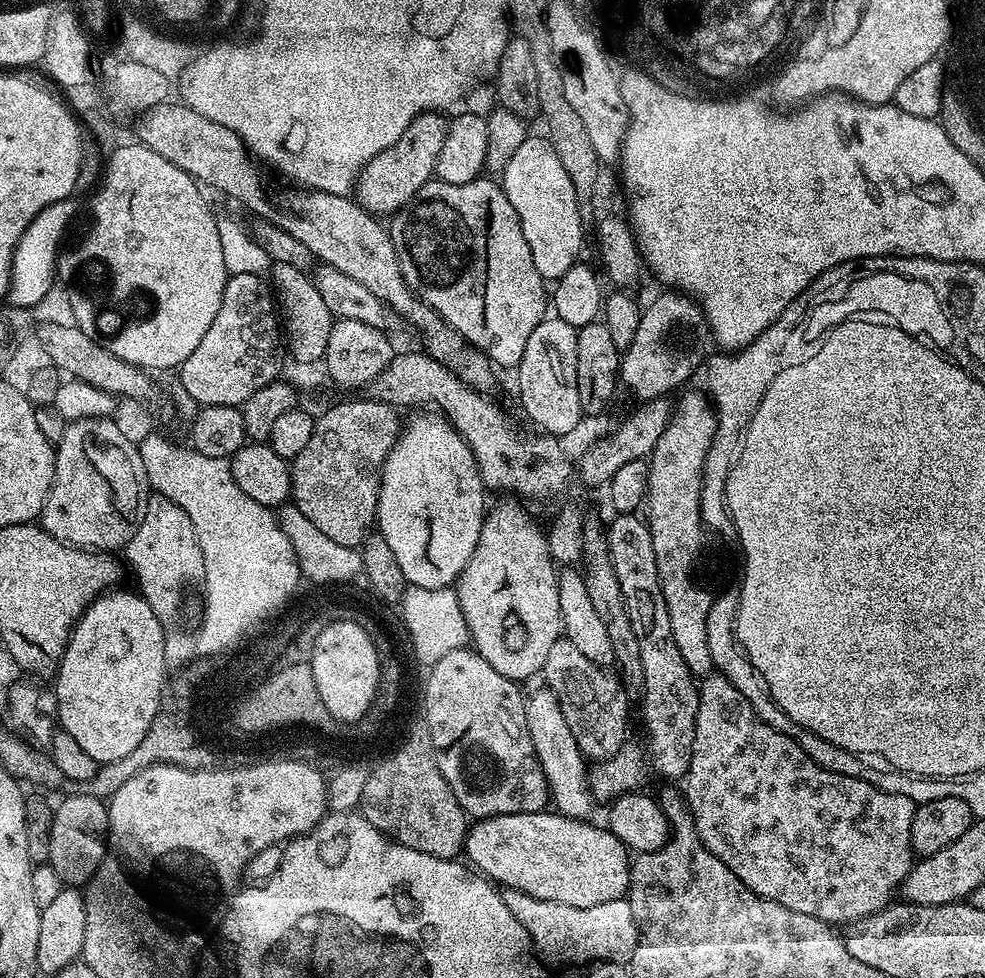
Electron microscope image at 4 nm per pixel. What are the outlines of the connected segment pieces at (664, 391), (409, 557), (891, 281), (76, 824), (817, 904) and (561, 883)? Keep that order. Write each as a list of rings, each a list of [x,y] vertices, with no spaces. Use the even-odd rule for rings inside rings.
[[[664,290],[664,293],[661,294],[657,300],[652,300],[646,307],[641,311],[640,321],[638,322],[638,330],[634,334],[634,342],[630,342],[630,346],[628,348],[623,349],[621,358],[620,358],[620,384],[622,385],[623,391],[624,388],[629,392],[632,396],[637,396],[635,399],[637,401],[643,402],[646,400],[653,400],[654,398],[658,398],[659,396],[668,396],[672,394],[672,391],[675,388],[683,389],[688,379],[691,378],[692,375],[695,374],[696,371],[701,371],[702,365],[706,360],[706,351],[704,352],[704,339],[707,341],[709,339],[710,333],[708,330],[708,322],[704,319],[704,312],[700,309],[700,305],[696,303],[695,300],[690,296],[684,295],[683,292],[677,292],[675,290]]]
[[[420,410],[415,415],[417,416],[409,424],[407,421],[403,425],[400,437],[396,440],[396,444],[390,450],[390,454],[384,463],[384,469],[380,475],[380,497],[378,498],[378,510],[376,511],[376,524],[379,532],[386,538],[386,542],[394,549],[394,554],[398,557],[398,566],[402,566],[404,579],[411,587],[446,588],[455,585],[456,581],[460,579],[466,562],[470,562],[470,554],[474,554],[474,546],[478,546],[478,534],[482,530],[486,515],[486,504],[484,508],[486,489],[480,477],[478,462],[474,462],[474,454],[470,450],[470,446],[464,441],[458,429],[448,421],[447,416],[442,416],[435,410]]]
[[[879,272],[861,280],[855,279],[835,299],[836,325],[846,322],[889,324],[911,336],[924,334],[920,332],[945,332],[946,334],[952,332],[950,318],[944,316],[942,302],[938,302],[938,294],[934,294],[934,290],[926,286],[926,282],[911,280],[902,274]]]
[[[68,794],[65,800],[55,805],[52,813],[52,833],[50,834],[50,854],[52,869],[68,886],[84,886],[92,875],[100,869],[106,847],[108,831],[108,810],[105,801],[98,796]]]
[[[709,674],[699,681],[700,697],[698,698],[698,714],[694,726],[694,742],[692,743],[692,757],[688,763],[688,771],[682,777],[682,791],[684,799],[688,801],[688,811],[694,818],[694,826],[698,838],[754,894],[766,898],[770,902],[778,902],[786,906],[786,910],[798,910],[798,914],[810,914],[810,918],[818,918],[822,922],[833,926],[847,926],[874,914],[878,910],[893,903],[892,891],[899,889],[904,879],[910,874],[914,863],[910,826],[914,822],[914,814],[918,807],[917,801],[906,798],[902,794],[890,794],[878,786],[865,780],[859,780],[846,774],[838,774],[834,770],[826,770],[798,746],[796,740],[791,740],[785,732],[774,730],[746,702],[742,690],[734,686],[725,676]]]
[[[555,810],[485,816],[468,829],[468,837],[464,839],[466,860],[493,885],[522,890],[522,894],[530,894],[530,898],[542,898],[546,902],[562,902],[562,906],[602,906],[602,902],[625,899],[630,849],[618,842],[607,826],[600,825],[599,828],[592,823],[561,816]]]

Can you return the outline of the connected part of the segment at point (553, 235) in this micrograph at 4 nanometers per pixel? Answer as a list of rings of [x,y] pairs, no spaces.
[[[536,134],[525,138],[503,170],[502,187],[510,206],[514,206],[514,214],[518,214],[518,222],[522,222],[522,234],[526,234],[538,274],[545,282],[560,280],[581,259],[585,221],[580,215],[581,201],[576,199],[574,182],[570,182],[570,174],[558,162],[558,154],[554,154],[548,139]]]

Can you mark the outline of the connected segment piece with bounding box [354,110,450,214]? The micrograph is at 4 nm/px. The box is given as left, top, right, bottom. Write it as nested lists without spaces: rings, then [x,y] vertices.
[[[440,110],[418,114],[414,122],[402,130],[398,142],[382,150],[361,169],[358,187],[354,192],[355,202],[373,214],[395,214],[406,207],[414,194],[418,194],[418,190],[422,190],[422,186],[433,179],[449,123],[449,117]]]

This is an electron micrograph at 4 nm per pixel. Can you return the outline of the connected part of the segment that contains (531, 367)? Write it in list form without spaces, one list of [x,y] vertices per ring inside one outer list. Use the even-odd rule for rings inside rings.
[[[545,318],[541,324],[534,326],[534,334],[530,334],[530,342],[526,342],[526,350],[522,353],[522,362],[515,369],[514,375],[520,383],[520,404],[524,412],[537,424],[541,433],[557,438],[565,438],[582,421],[580,403],[578,402],[578,338],[577,329],[566,322],[555,318]]]

